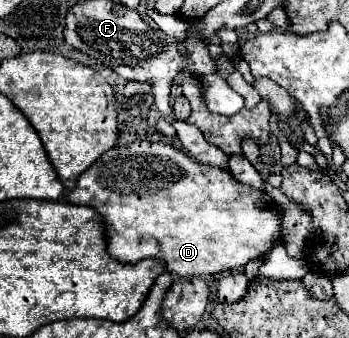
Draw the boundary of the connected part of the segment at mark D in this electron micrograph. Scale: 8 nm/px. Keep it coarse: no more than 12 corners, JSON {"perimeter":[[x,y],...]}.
{"perimeter":[[163,142],[115,146],[63,200],[119,262],[181,278],[281,240],[265,192]]}

